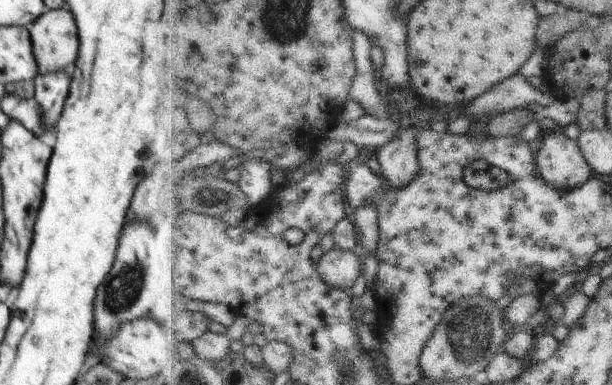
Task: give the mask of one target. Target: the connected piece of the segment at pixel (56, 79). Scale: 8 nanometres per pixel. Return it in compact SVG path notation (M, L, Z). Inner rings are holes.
M56 71L56 73L46 73L46 75L36 74L34 78L34 99L41 107L42 121L44 127L55 131L56 123L62 115L62 105L64 99L68 97L70 89L70 75L66 71Z

